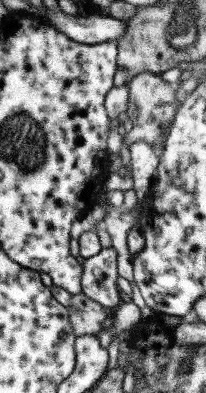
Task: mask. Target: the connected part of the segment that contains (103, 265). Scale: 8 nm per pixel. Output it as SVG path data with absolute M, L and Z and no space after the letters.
M113 247L102 248L99 254L86 258L82 264L82 294L107 310L111 311L113 308L118 308L123 303L121 303L121 292L117 285L117 279L119 278L117 272L118 254Z

